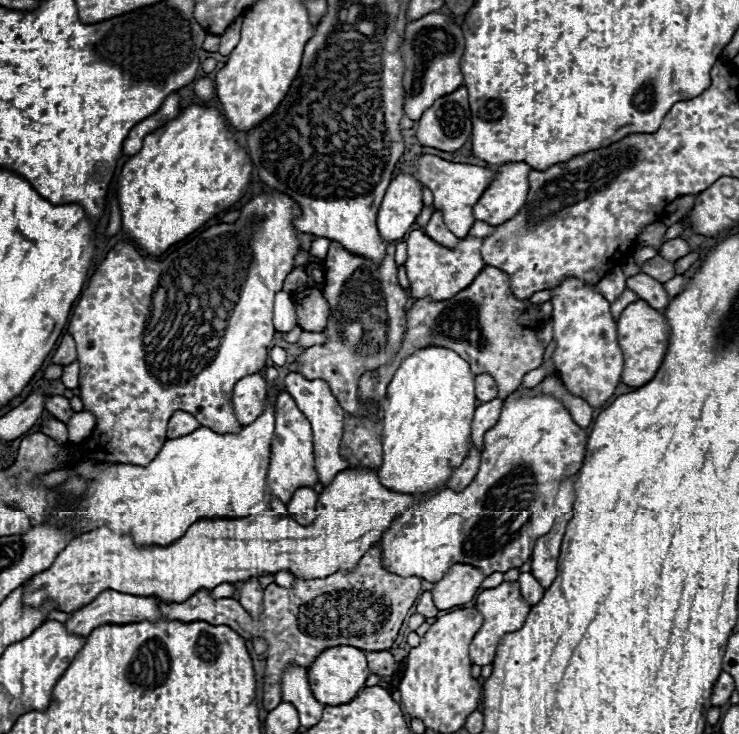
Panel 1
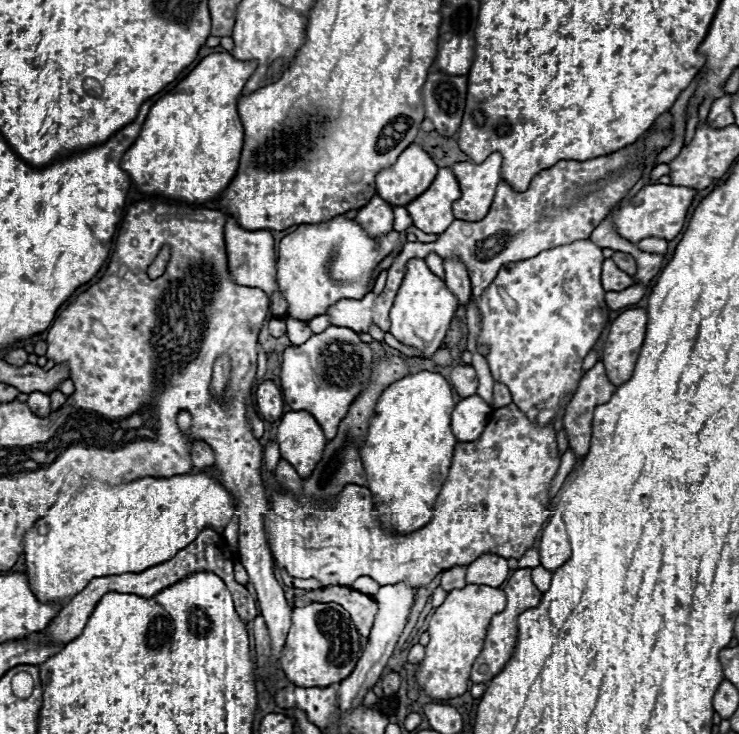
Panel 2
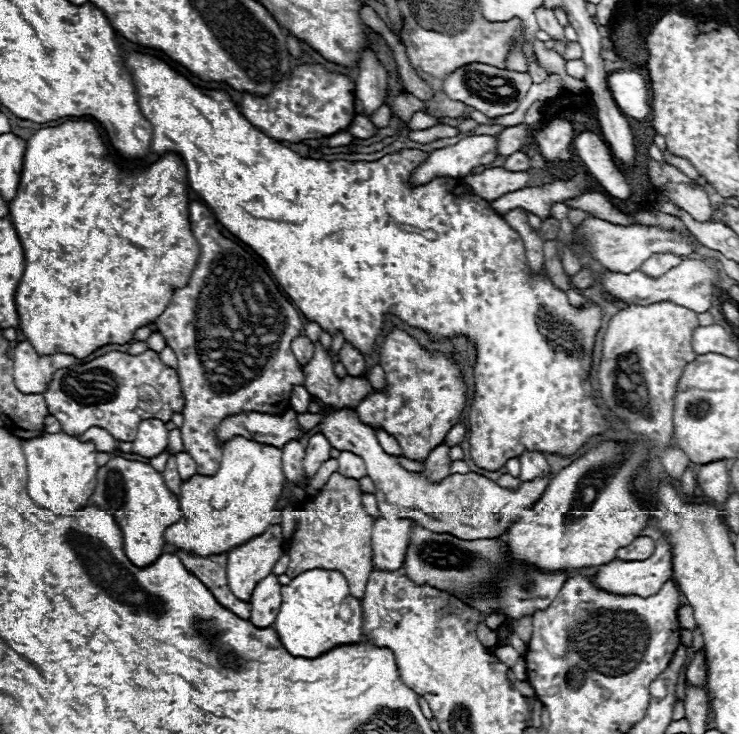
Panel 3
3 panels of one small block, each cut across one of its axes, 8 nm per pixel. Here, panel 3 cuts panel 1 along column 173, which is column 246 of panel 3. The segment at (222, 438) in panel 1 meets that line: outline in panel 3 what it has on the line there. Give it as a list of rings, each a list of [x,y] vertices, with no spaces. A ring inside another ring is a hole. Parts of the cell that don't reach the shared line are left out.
[[[234,436],[224,442],[222,462],[214,476],[192,476],[182,482],[178,492],[178,504],[182,510],[182,520],[168,526],[164,532],[164,542],[168,546],[178,546],[178,550],[190,550],[190,554],[224,554],[232,548],[242,546],[244,542],[260,536],[268,526],[274,524],[276,504],[284,488],[282,472],[282,450],[270,444],[260,444]]]

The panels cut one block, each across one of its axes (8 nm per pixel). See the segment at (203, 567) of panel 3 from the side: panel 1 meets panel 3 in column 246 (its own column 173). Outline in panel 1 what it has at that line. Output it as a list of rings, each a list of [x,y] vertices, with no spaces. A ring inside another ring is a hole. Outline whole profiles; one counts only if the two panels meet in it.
[[[374,544],[366,550],[358,566],[350,572],[338,570],[328,578],[302,580],[296,578],[292,588],[282,588],[278,584],[266,586],[266,602],[258,620],[252,618],[238,600],[234,598],[210,598],[208,590],[198,590],[186,602],[172,602],[162,606],[166,618],[196,622],[204,620],[208,624],[230,626],[246,640],[258,636],[268,642],[268,658],[264,670],[264,694],[262,704],[266,710],[276,708],[282,702],[282,674],[290,664],[308,668],[320,652],[334,646],[354,646],[366,652],[390,648],[398,636],[398,630],[408,616],[408,610],[414,606],[420,590],[420,578],[410,576],[402,578],[384,568],[382,546]],[[360,616],[360,618],[350,618]],[[374,616],[374,618],[368,618]]]

